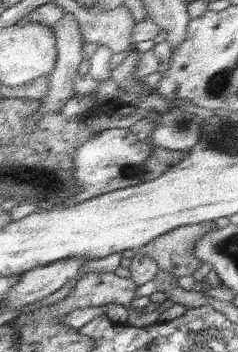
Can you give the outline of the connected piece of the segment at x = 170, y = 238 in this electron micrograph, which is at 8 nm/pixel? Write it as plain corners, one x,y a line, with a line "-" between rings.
216,222
178,226
138,249
138,255
154,259
160,270
176,278
192,276
203,265
195,257
196,243
216,229

